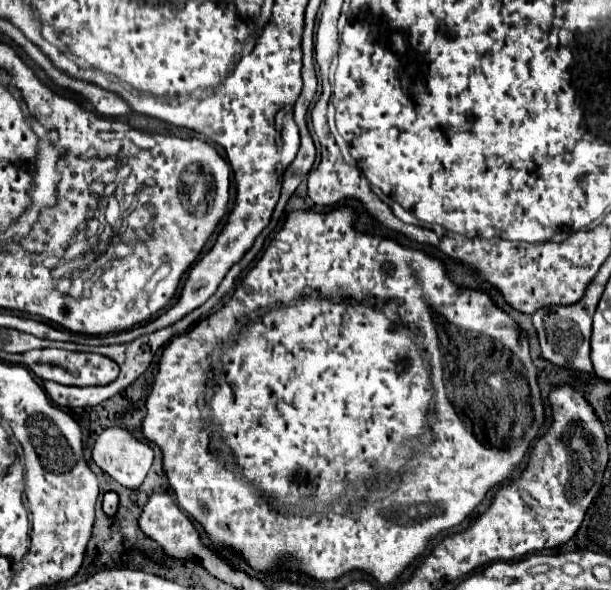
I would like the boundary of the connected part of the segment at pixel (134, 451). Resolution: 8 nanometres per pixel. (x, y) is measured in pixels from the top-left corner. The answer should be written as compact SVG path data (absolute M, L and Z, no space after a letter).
M111 426L97 438L93 460L119 484L139 488L153 464L153 448L137 440L125 426Z

